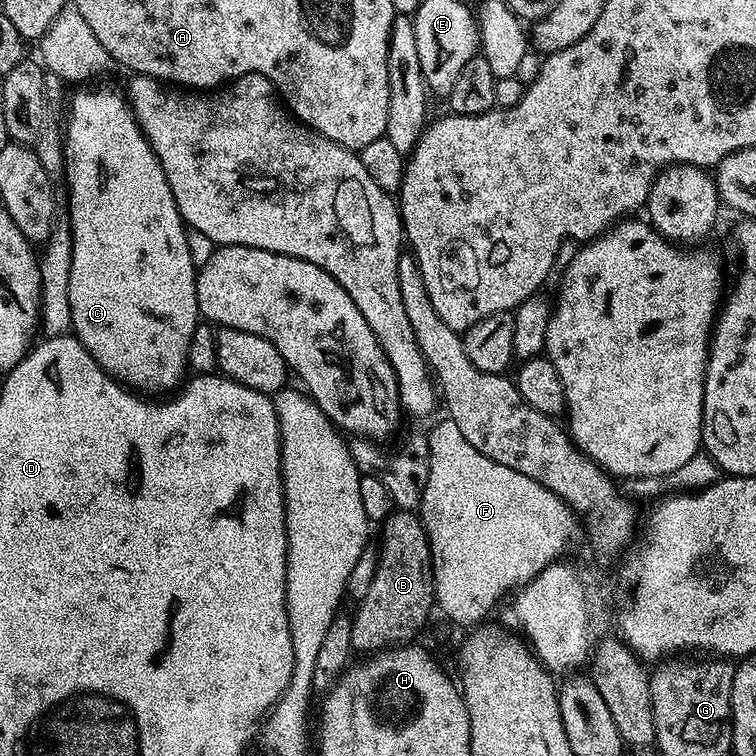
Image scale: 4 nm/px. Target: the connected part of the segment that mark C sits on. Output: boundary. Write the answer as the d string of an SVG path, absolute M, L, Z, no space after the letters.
M81 87L81 88L80 88L80 89L79 89L79 90L76 90L76 91L80 91L80 90L81 90L81 92L76 92L76 93L74 93L74 94L73 94L73 96L72 96L72 101L70 101L70 102L69 102L69 104L68 104L68 125L66 125L66 126L65 126L65 128L64 128L64 132L63 132L63 131L62 131L62 143L63 143L63 145L64 145L64 166L63 166L63 169L62 169L62 177L63 177L63 176L64 176L64 180L65 180L65 182L66 182L66 183L68 183L68 220L69 220L69 221L68 221L68 220L67 220L67 223L68 223L68 224L69 224L69 225L70 225L70 227L71 227L71 230L72 230L72 261L71 261L71 262L70 262L70 278L69 278L69 279L68 279L68 312L69 312L69 313L70 313L70 314L71 314L71 315L72 315L72 327L71 327L71 331L72 331L72 332L73 332L73 333L74 333L74 335L75 335L75 337L76 337L76 339L78 339L78 340L80 340L80 341L81 341L81 342L82 342L82 346L86 346L86 350L90 350L90 354L91 354L91 355L92 355L92 357L93 357L93 358L94 358L94 362L98 362L98 366L102 366L102 367L103 367L103 368L105 368L105 370L106 370L106 371L107 371L107 372L108 372L108 373L110 373L110 375L112 375L112 377L114 377L114 378L115 378L115 380L119 380L119 381L120 381L120 383L121 383L121 384L123 384L123 385L125 385L125 386L127 386L127 387L129 387L129 388L131 388L131 389L133 389L133 390L135 390L135 391L136 391L136 392L137 392L137 393L140 393L140 394L168 394L168 393L171 393L171 392L172 392L172 391L173 391L173 390L176 390L176 389L179 389L179 388L180 388L180 387L181 387L181 385L183 385L183 384L184 384L184 383L185 383L185 380L186 380L186 375L185 375L185 376L184 376L184 372L185 372L185 373L186 373L186 369L187 369L187 368L188 368L188 351L189 351L189 350L190 350L190 334L194 334L194 330L195 330L195 329L196 329L196 326L197 326L197 323L198 323L198 321L199 321L199 320L200 320L200 319L201 319L201 314L200 314L200 307L199 307L199 306L198 306L198 298L197 298L197 297L196 297L196 273L197 273L197 271L198 271L198 269L197 269L197 266L196 266L196 264L195 264L195 262L193 262L193 261L192 261L192 255L191 255L191 254L190 254L190 246L189 246L189 245L188 245L188 228L187 228L187 227L186 227L186 225L185 225L185 222L184 222L184 219L182 219L182 218L181 218L181 217L180 217L180 211L179 211L179 210L178 210L178 206L177 206L177 205L176 205L176 203L175 203L175 202L174 202L174 194L173 194L173 193L172 193L172 191L171 191L171 190L170 190L170 182L166 182L166 174L165 174L165 173L164 173L164 171L163 171L163 170L162 170L162 162L158 162L158 158L157 158L157 157L156 157L156 155L155 155L155 154L154 154L154 150L153 150L153 149L152 149L152 147L151 147L151 146L150 146L150 142L149 142L149 141L148 141L148 140L147 140L147 138L146 138L146 137L145 137L145 136L144 136L144 132L143 132L143 130L142 130L142 129L140 129L140 123L138 123L138 121L137 121L137 120L136 120L136 115L134 115L134 114L133 114L133 112L132 112L132 108L131 108L131 106L129 106L129 104L128 104L128 97L127 97L127 95L125 95L125 93L124 93L124 92L123 92L123 91L120 91L120 92L115 92L115 90L114 90L114 89L112 89L112 88L84 88L84 89L83 89L83 88L84 88L84 87Z

